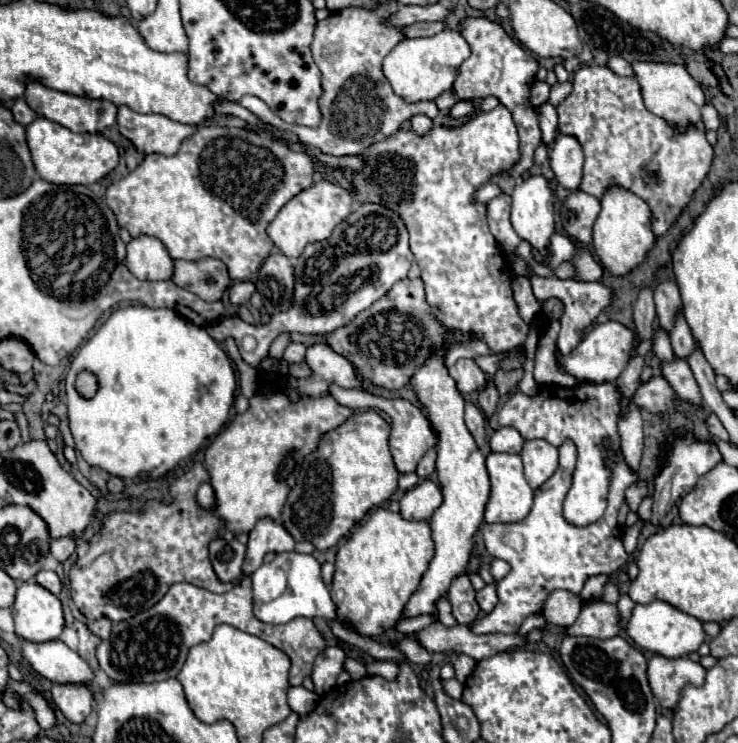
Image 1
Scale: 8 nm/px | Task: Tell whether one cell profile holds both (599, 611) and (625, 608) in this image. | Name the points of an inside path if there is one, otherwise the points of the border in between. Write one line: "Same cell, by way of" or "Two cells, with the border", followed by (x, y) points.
Two cells, with the border (616, 605), (619, 612), (618, 624), (623, 631)

